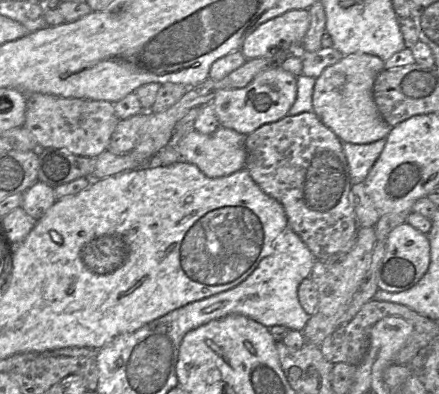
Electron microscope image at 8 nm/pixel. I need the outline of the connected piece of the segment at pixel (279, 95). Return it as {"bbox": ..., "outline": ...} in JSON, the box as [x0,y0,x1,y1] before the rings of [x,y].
{"bbox":[211,66,297,136],"outline":[[[280,66],[258,74],[243,88],[219,90],[211,103],[220,126],[247,136],[262,125],[276,122],[288,115],[296,95],[297,77]]]}

